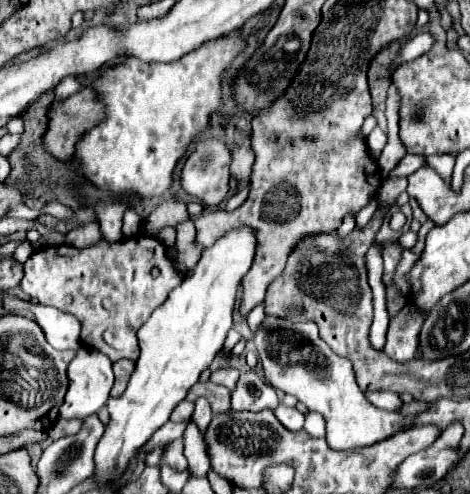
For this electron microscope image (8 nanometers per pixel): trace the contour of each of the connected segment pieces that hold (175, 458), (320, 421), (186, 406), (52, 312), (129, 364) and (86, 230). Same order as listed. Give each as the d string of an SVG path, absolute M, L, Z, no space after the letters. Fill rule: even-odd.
M173 440L165 448L163 458L161 458L161 464L167 464L167 466L177 468L177 470L187 470L187 460L183 456L183 442L181 440Z
M309 412L305 416L303 429L312 437L324 438L326 433L326 422L321 414Z
M187 400L181 401L171 413L170 420L179 423L191 419L194 407L193 402Z
M31 304L29 310L35 314L35 322L43 328L47 342L53 348L57 348L57 350L79 350L83 346L81 338L79 338L81 324L73 316L63 314L57 308L41 306L41 304Z
M119 360L113 364L113 372L115 372L115 386L111 390L111 394L123 394L123 388L127 388L127 380L131 378L131 372L135 368L133 360Z
M89 222L89 224L79 226L73 232L65 234L65 242L67 244L73 244L77 248L89 246L89 244L93 244L97 240L101 240L101 232L99 232L99 224L97 222Z

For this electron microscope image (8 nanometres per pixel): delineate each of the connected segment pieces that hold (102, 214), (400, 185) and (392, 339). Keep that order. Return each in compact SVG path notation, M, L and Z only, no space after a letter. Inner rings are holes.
M97 204L97 222L101 224L101 232L107 242L123 240L121 232L121 218L127 210L125 204Z
M393 178L393 180L385 180L381 190L379 190L379 200L383 202L395 202L397 196L407 188L407 178Z
M409 304L391 318L389 332L387 332L387 344L383 348L391 360L407 362L407 360L415 358L419 330L421 330L425 316L427 316L427 312L417 310L415 304Z

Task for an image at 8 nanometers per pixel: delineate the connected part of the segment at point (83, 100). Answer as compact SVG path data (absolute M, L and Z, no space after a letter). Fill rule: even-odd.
M91 86L83 88L81 92L69 96L67 100L55 100L51 102L51 108L47 112L47 130L45 134L41 136L41 146L51 154L55 156L57 160L67 160L71 158L73 154L73 146L75 142L79 140L79 136L89 130L91 126L95 126L101 118L103 118L103 106L97 102L95 98L95 90Z

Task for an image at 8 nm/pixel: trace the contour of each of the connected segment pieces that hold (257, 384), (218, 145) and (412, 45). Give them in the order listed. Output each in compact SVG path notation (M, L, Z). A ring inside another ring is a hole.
M249 368L241 372L231 396L233 410L251 410L251 412L259 412L263 408L275 410L277 404L279 398L275 388L271 388L271 384L267 384L257 370Z
M207 136L207 142L199 142L195 140L193 142L193 152L191 156L187 158L185 166L183 166L183 172L181 172L181 184L183 188L197 196L199 200L203 200L207 206L217 206L229 186L227 186L227 180L229 180L229 162L231 162L231 156L229 156L229 150L225 148L225 144L213 136Z
M417 34L415 38L411 38L411 40L401 48L401 52L399 52L397 58L391 62L391 66L399 66L399 64L403 64L403 62L407 62L407 60L413 60L413 58L425 54L427 50L433 48L433 44L435 44L435 40L431 38L431 34Z

